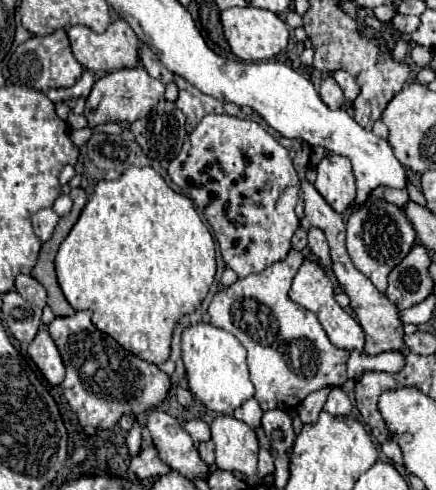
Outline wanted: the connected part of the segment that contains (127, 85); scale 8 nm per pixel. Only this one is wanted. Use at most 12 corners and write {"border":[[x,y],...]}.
{"border":[[142,66],[94,82],[90,126],[134,122],[160,102],[164,84]]}

